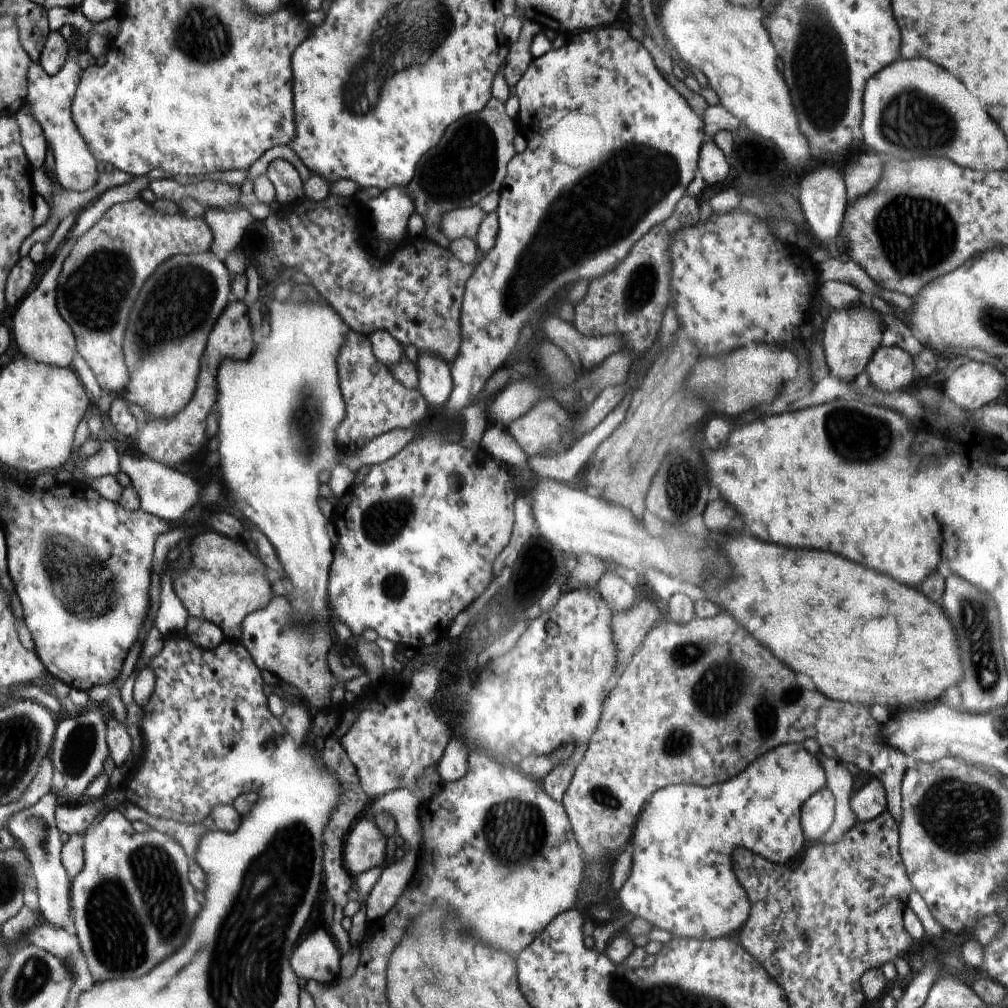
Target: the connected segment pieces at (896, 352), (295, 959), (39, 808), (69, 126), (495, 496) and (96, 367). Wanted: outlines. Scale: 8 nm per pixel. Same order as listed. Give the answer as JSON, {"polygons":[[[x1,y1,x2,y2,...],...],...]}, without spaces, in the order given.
{"polygons":[[[880,346,867,365,870,385,879,392,896,392,914,380,914,358,898,347]],[[324,928,316,929,292,954,292,968,301,980,332,985,340,976,340,950]],[[50,792,34,808,28,808,24,812,14,814,10,818,8,829,16,835,16,838,21,840,30,860,33,862,45,921,57,927,66,928,70,923,70,916,72,916,73,911,73,878,64,866,63,850,65,843,62,840,62,831,56,818,56,810,61,803,58,792]],[[72,45,68,64,62,70,51,75,41,64,34,62,31,68,30,90,28,90,27,106,32,106,38,122,42,124,46,138,48,138,48,147,52,150,55,160,56,179,66,190,76,192,88,192,100,184,100,170,98,170,98,160,82,136,80,127,75,119,73,111,74,100,82,82,82,76,85,68,80,64,80,50]],[[428,432,426,436,420,436,420,438,416,438,404,448,386,460,386,462,375,464,374,466,370,467,370,472,366,474,365,481,360,484,356,484,351,487,351,489,344,493,340,498,337,498,336,504,334,504,333,509,333,523,335,533,338,537,338,542,336,544,335,550,335,562,331,568,331,586,330,588,330,602,332,605,332,610,335,610,336,618,340,620,340,622,344,622,348,628,350,628,352,635,360,636,362,632,364,632,365,628,370,628,370,630,374,630,378,636,382,636,390,640,390,642,394,642,396,645,403,645,403,646,412,646,416,651,424,646,433,646,436,644,436,640,440,638,440,632,444,630,444,628,448,628,450,626,450,622,454,620,454,610,458,608,458,614,460,614,460,610,464,610,464,608,469,608,472,603,488,588,490,583,493,580,492,574,492,566,494,566,494,560,496,560,496,556,500,554,500,548,504,550,506,546,508,546,508,542,510,542,510,536,512,536,512,526,514,526,514,511,513,511,513,504,514,498,516,498,516,492,514,492,514,486,512,486,512,478,510,478,510,474,506,472,506,468,502,466,502,464,498,464,496,460,492,460,488,454,484,454,482,450,468,450,468,448,460,448,460,444,458,442,448,442,446,440,446,436,448,436,450,432]],[[142,196,117,203,87,232,84,233,74,246,72,254,64,262,64,270,60,276,58,288,58,306,64,320,72,326,78,338,78,354,81,355,93,369,99,384,122,396,132,384,132,372,126,362,124,342,126,330,130,324,132,310,144,290,146,282,156,274,166,261,180,254,202,254,213,250,216,235,206,217,188,218,181,212,178,214,162,214,158,208,153,208]]]}

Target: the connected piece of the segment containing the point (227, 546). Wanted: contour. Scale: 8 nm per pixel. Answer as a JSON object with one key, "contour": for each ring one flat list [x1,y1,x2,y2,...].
{"contour":[[218,532,202,534,192,544,192,568,174,572,174,586,194,618,210,620,222,627,228,640,239,641,243,621,272,600,264,565,254,558,240,540]]}

